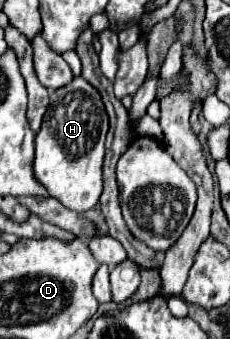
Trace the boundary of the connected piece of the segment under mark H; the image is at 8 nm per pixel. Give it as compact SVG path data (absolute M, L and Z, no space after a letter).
M77 77L63 89L51 93L51 105L45 113L41 131L35 137L35 177L45 185L51 197L59 199L71 211L85 213L99 203L103 191L107 129L109 121L103 101L83 77Z

